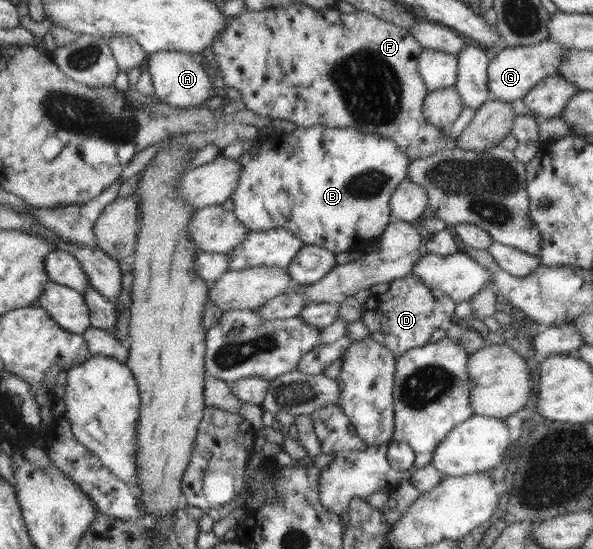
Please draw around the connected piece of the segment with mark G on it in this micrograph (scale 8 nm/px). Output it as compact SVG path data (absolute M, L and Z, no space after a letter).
M544 40L536 45L509 46L497 57L491 59L488 68L489 86L495 100L513 102L525 98L529 90L534 89L547 77L556 75L564 63L564 56L568 53L555 41Z

